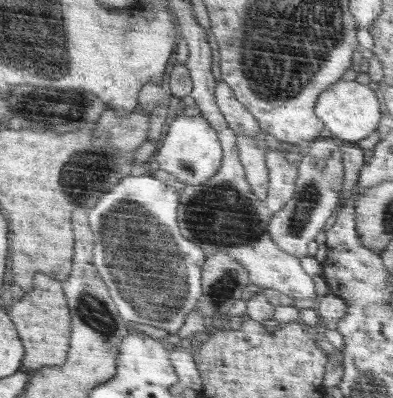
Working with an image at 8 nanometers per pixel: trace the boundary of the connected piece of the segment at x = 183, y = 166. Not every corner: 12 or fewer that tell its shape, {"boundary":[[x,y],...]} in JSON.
{"boundary":[[202,115],[177,116],[156,151],[186,186],[218,174],[222,143]]}

